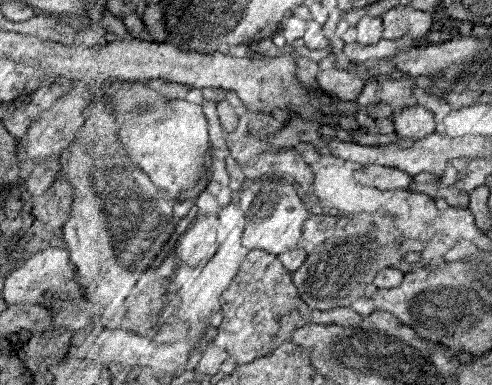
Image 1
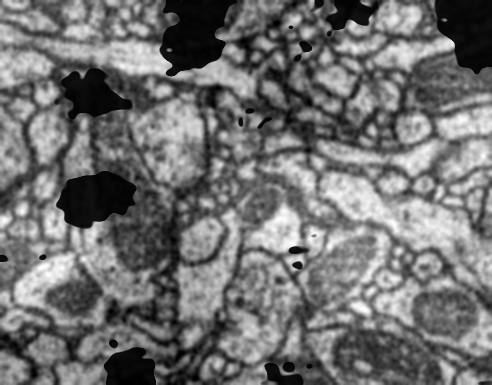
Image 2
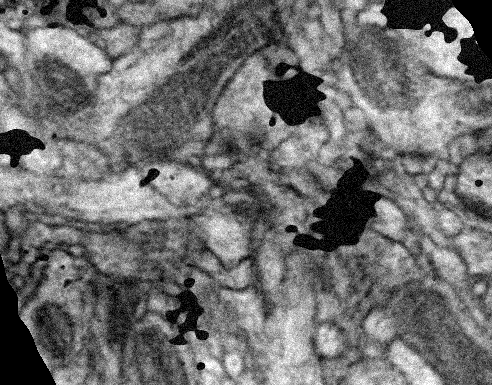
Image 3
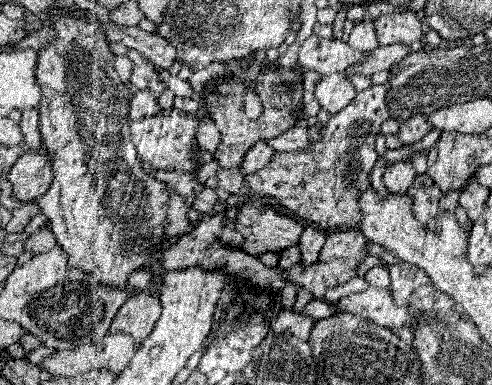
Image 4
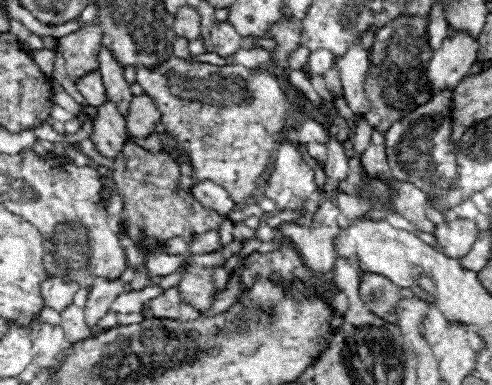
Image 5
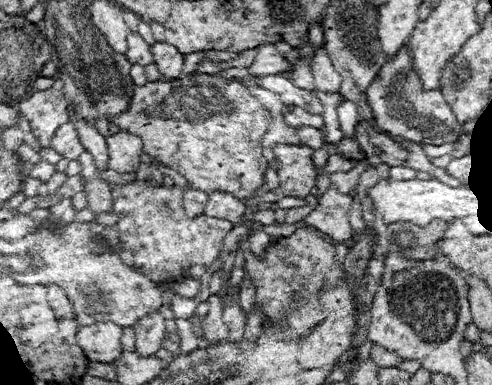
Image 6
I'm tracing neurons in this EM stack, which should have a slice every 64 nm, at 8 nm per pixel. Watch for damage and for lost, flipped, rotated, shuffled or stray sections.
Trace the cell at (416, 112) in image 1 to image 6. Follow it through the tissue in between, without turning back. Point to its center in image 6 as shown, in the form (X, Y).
(139, 51)

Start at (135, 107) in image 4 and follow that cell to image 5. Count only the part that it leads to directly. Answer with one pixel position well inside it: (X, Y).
(167, 304)

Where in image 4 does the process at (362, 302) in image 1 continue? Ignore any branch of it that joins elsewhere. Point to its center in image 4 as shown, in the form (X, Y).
(316, 308)

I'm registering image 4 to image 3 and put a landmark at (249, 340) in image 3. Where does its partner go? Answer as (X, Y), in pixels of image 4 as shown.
(369, 252)

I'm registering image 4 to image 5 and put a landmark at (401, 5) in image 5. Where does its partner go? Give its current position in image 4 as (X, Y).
(419, 362)

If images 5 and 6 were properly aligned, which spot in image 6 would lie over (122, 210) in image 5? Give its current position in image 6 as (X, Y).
(132, 248)

